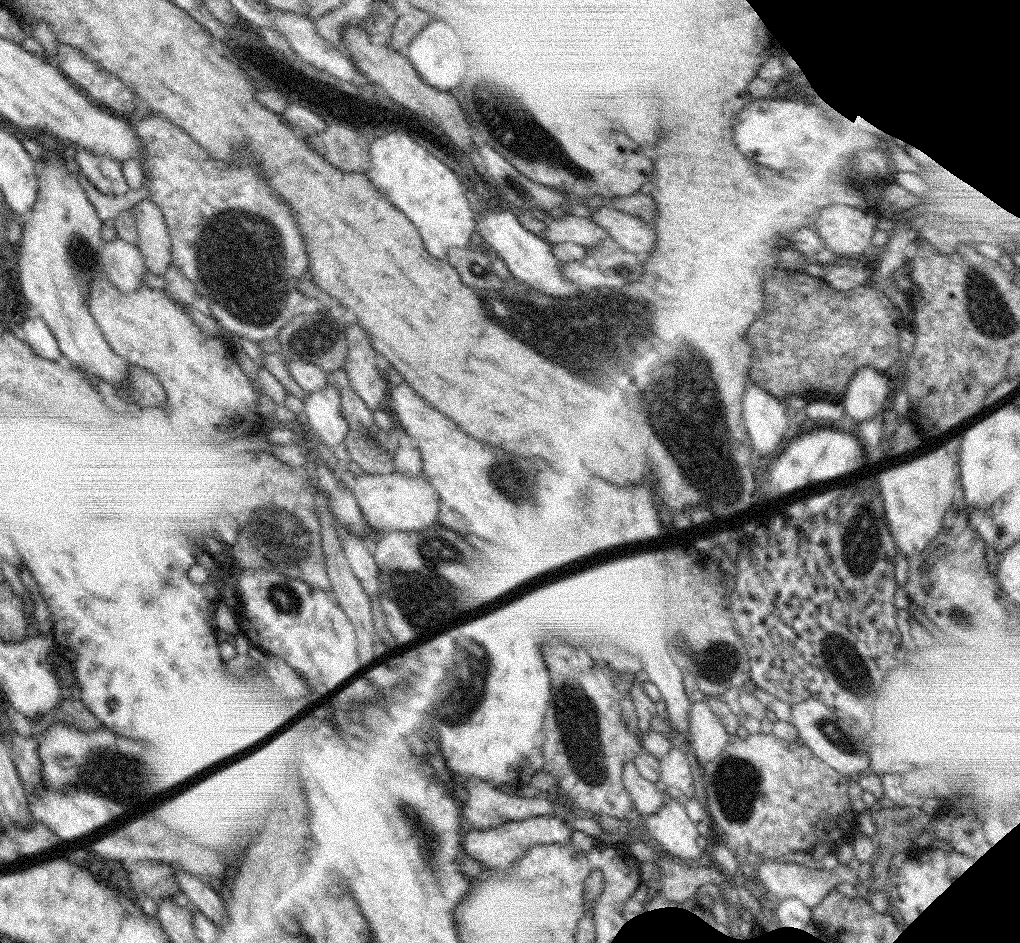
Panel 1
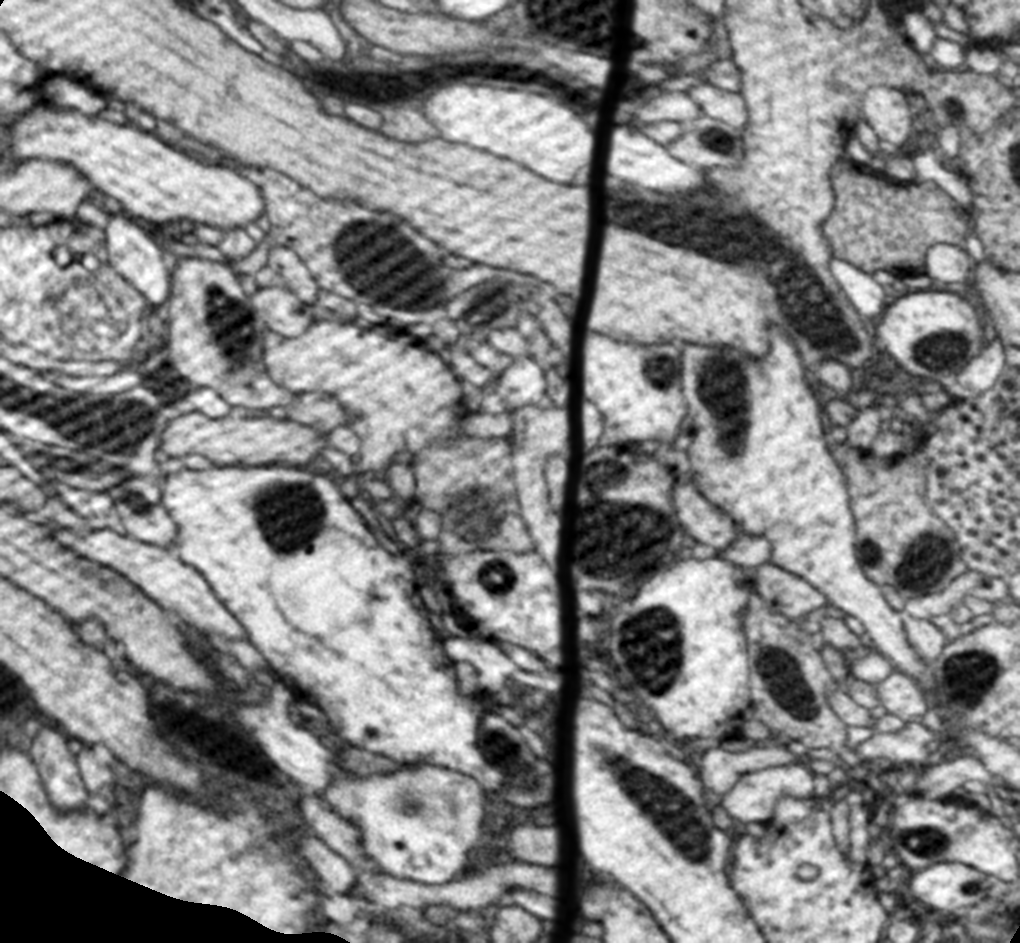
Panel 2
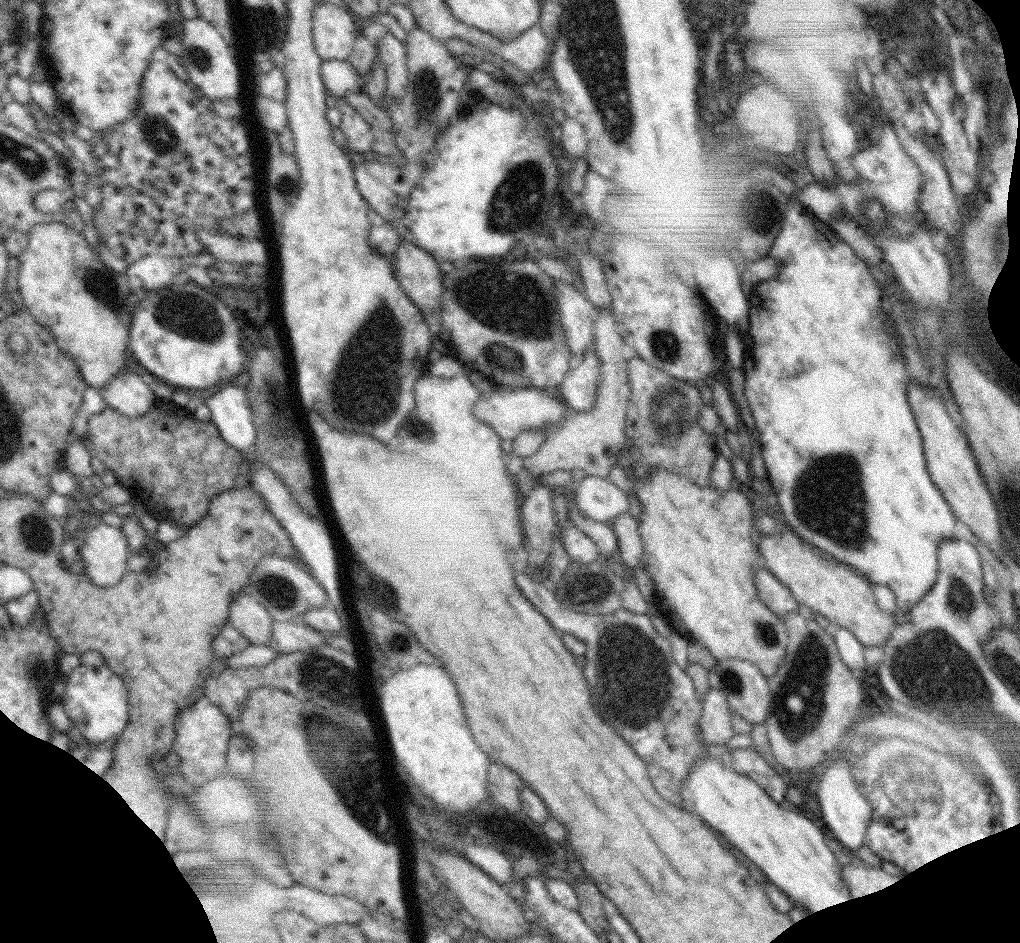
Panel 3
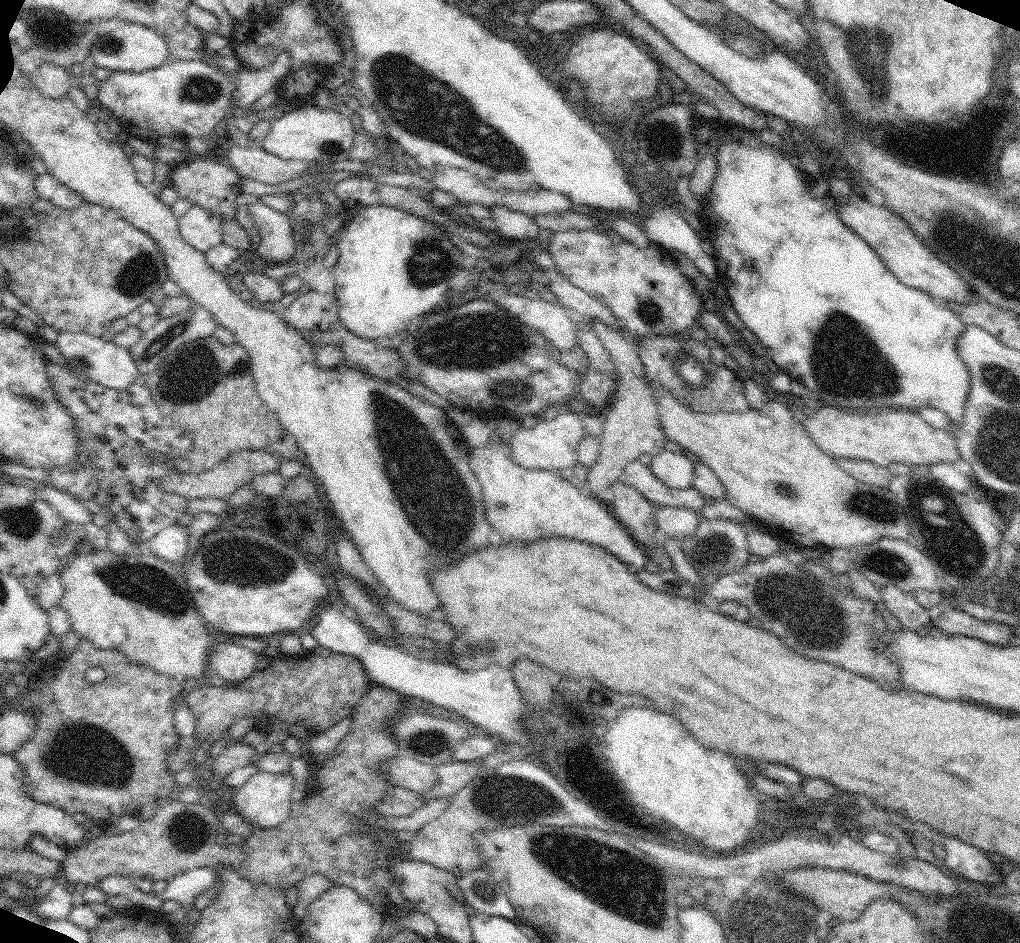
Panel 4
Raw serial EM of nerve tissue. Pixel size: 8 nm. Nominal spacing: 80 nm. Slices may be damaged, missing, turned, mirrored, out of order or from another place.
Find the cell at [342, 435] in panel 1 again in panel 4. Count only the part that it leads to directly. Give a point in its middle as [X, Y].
[675, 471]

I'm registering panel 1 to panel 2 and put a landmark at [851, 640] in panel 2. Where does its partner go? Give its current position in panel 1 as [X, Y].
[650, 710]

